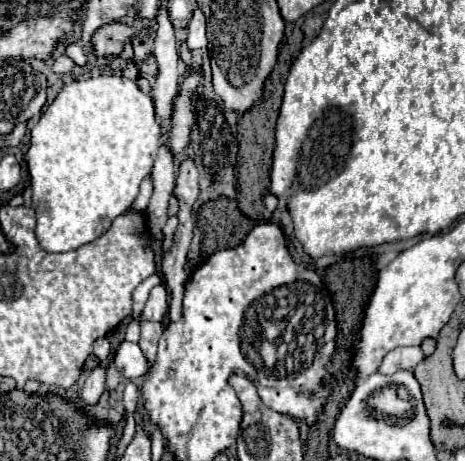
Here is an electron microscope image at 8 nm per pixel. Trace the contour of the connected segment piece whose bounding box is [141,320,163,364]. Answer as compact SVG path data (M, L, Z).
M141 320L141 334L143 334L143 340L147 342L147 360L149 364L155 362L155 354L157 354L157 340L163 332L163 324L161 322L147 322L147 320Z

